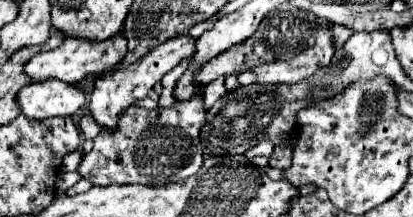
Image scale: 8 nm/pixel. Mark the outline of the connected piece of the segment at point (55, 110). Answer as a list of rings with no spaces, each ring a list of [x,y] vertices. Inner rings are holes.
[[[62,80],[34,82],[18,92],[18,104],[22,114],[44,120],[50,116],[72,116],[84,106],[84,90],[78,84]]]

